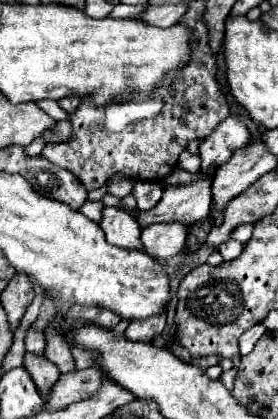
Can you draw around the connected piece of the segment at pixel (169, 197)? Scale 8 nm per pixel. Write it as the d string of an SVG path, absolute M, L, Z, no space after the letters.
M206 178L194 184L164 188L162 200L154 208L136 212L136 222L140 224L140 228L158 222L178 222L188 228L194 226L196 222L210 214L212 204L210 182L212 180Z

